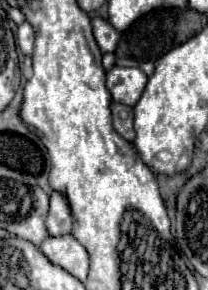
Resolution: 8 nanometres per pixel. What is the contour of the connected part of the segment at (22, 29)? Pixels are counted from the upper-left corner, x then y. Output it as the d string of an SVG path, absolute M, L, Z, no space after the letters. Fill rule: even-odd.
M25 20L21 26L19 26L19 32L17 32L17 46L23 54L31 54L33 52L33 28L31 24Z

